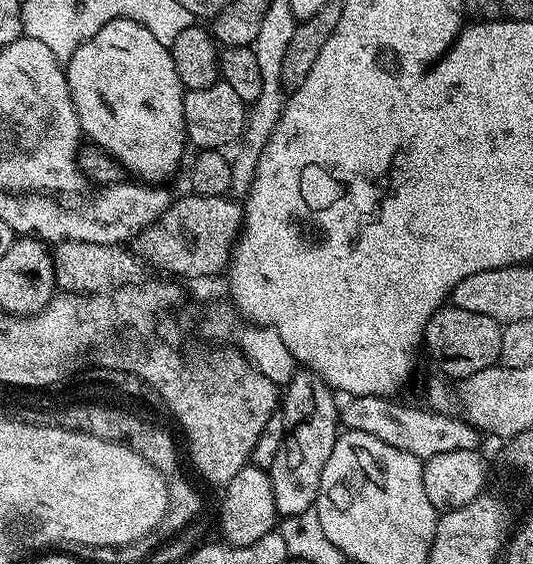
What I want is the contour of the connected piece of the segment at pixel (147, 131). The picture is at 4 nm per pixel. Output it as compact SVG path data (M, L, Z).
M111 20L94 34L94 38L82 42L82 46L74 50L66 71L81 133L111 154L124 167L125 173L132 175L133 172L137 181L160 186L179 170L180 163L182 168L184 148L188 144L184 117L186 89L179 81L169 45L158 42L158 38L138 22Z

